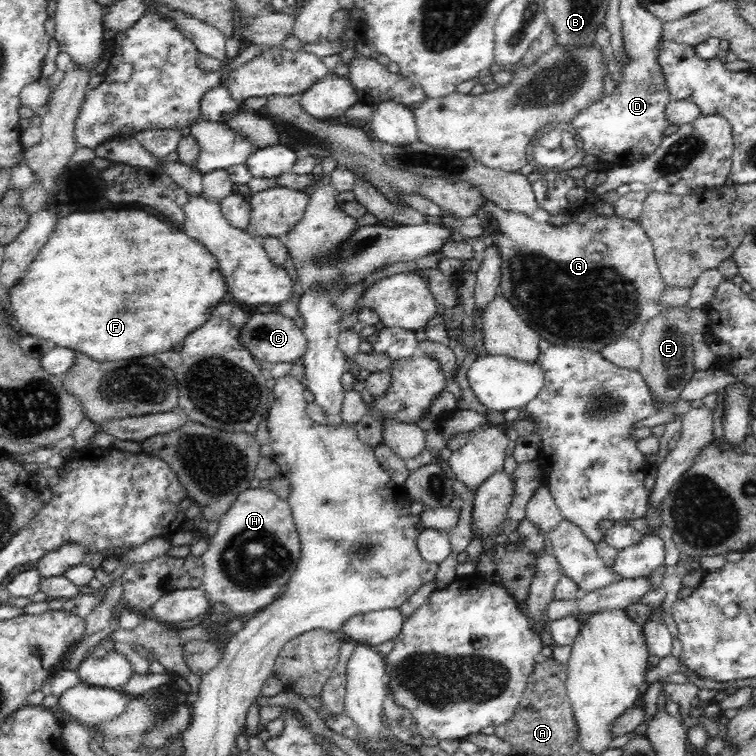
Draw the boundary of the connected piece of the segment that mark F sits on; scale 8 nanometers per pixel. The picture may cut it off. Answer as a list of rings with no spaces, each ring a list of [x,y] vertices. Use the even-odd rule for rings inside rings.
[[[106,210],[106,212],[72,212],[59,218],[53,226],[54,232],[50,240],[44,244],[44,248],[36,254],[30,262],[24,276],[16,282],[12,288],[7,289],[8,309],[11,312],[17,326],[24,334],[38,337],[48,341],[55,347],[78,350],[90,356],[92,361],[104,363],[104,360],[130,360],[138,356],[148,356],[156,352],[164,352],[180,344],[188,334],[192,334],[196,328],[204,326],[204,322],[210,318],[210,312],[216,304],[228,298],[228,289],[224,275],[220,273],[216,257],[202,246],[200,242],[190,240],[184,232],[180,232],[176,226],[170,226],[162,222],[160,218],[142,212],[142,210]]]

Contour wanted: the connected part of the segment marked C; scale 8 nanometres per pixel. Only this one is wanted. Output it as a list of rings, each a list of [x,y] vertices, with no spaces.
[[[251,312],[240,335],[240,345],[248,349],[257,362],[266,362],[268,365],[296,362],[309,348],[309,340],[304,330],[298,328],[292,318],[283,316],[279,312],[278,314],[276,312],[268,312],[268,314]]]

